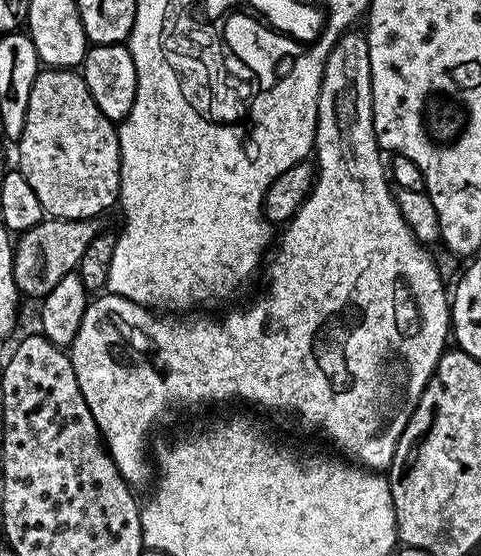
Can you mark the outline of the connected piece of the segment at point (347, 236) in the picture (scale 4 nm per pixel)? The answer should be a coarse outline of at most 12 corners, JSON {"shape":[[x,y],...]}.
{"shape":[[371,51],[313,189],[226,317],[106,292],[67,352],[115,467],[246,401],[393,463],[451,297],[393,198]]}

